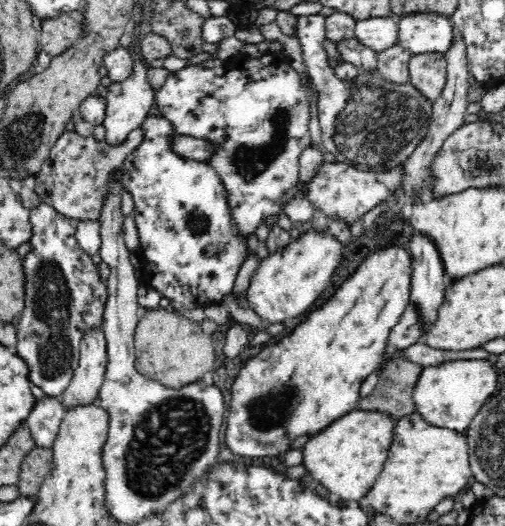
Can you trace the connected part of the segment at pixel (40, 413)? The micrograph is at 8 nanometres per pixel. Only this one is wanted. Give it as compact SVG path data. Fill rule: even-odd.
M46 396L34 400L33 408L26 414L24 421L38 447L52 446L65 409L65 405L56 397Z

